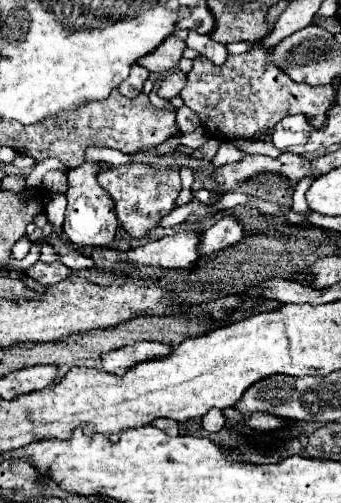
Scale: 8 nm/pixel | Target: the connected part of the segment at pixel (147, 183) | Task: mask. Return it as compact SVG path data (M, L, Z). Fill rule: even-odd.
M104 162L98 172L98 184L112 196L118 220L132 240L142 240L150 230L158 228L160 220L176 208L176 198L182 190L178 166L160 168L140 162L130 162L126 166L110 166Z

